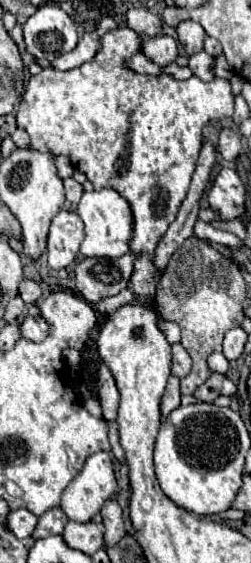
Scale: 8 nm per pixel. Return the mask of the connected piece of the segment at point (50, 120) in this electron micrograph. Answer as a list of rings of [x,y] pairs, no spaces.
[[[118,28],[102,38],[102,46],[92,62],[86,62],[68,72],[44,68],[40,74],[28,80],[26,92],[16,110],[16,122],[18,128],[24,128],[30,134],[32,148],[52,150],[56,156],[68,156],[72,166],[84,172],[96,190],[114,188],[130,202],[134,214],[134,236],[130,246],[134,254],[134,272],[130,278],[130,290],[138,298],[154,298],[160,274],[152,274],[152,266],[148,266],[148,258],[152,258],[152,246],[156,246],[160,234],[168,230],[182,200],[186,198],[202,148],[202,128],[208,122],[230,118],[234,112],[234,96],[230,82],[224,78],[214,78],[210,82],[202,82],[198,76],[174,80],[172,76],[146,76],[128,70],[126,60],[140,52],[140,48],[142,38],[134,30]]]

